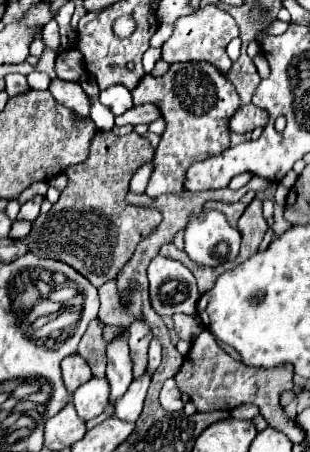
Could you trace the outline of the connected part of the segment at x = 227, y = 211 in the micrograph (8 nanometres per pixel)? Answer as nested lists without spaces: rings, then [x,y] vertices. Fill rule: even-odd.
[[[248,191],[238,203],[232,203],[232,205],[226,205],[226,203],[218,203],[218,201],[208,201],[206,205],[204,205],[204,211],[220,211],[220,213],[224,213],[226,215],[226,219],[228,219],[228,223],[232,225],[232,227],[236,227],[236,221],[240,219],[240,215],[244,213],[244,209],[250,205],[250,201],[254,199],[254,193],[252,191]]]

